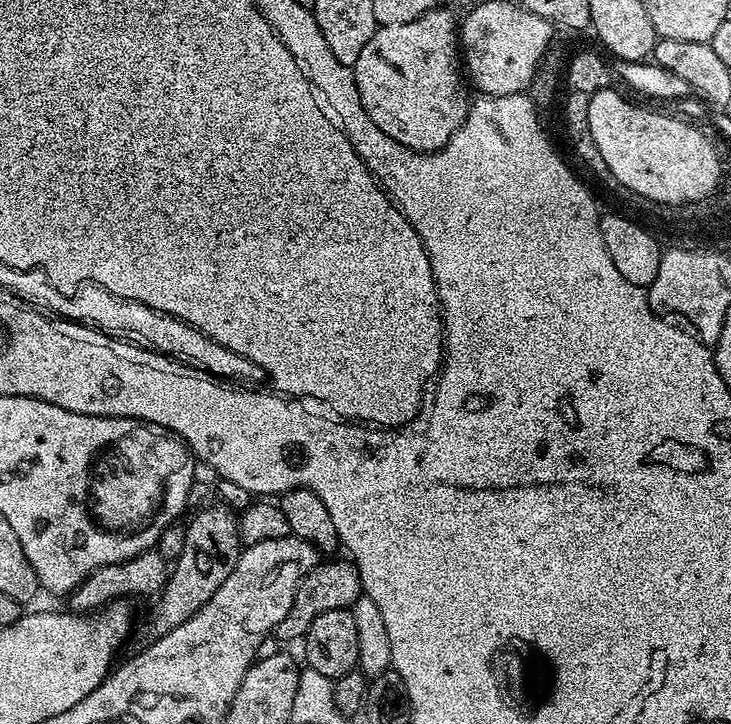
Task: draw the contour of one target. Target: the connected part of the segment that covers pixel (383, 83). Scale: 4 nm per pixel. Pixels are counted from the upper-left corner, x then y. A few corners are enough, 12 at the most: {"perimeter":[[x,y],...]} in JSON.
{"perimeter":[[458,20],[379,25],[351,65],[370,122],[415,152],[468,113]]}

